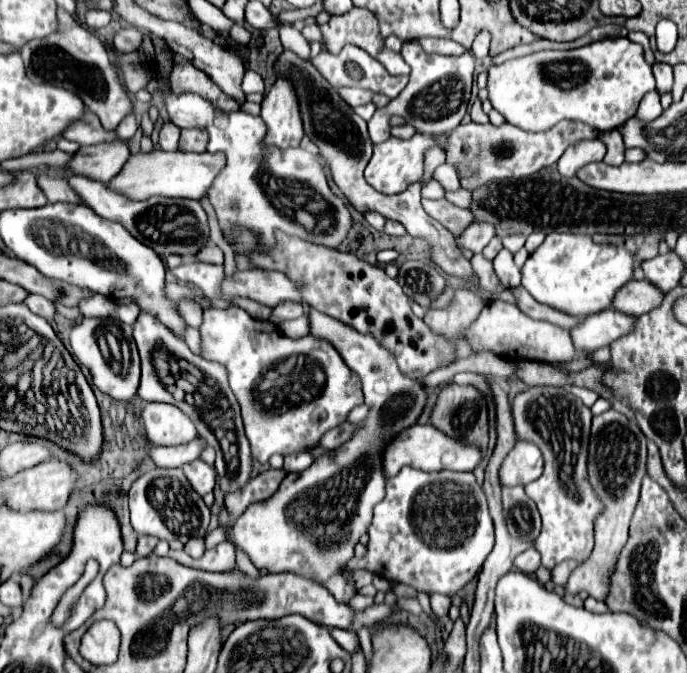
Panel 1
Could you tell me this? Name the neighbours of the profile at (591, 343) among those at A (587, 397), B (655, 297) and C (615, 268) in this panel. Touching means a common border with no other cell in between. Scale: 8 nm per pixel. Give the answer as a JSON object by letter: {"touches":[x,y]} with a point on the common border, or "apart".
{"A":"apart","B":{"touches":[623,312]},"C":{"touches":[597,311]}}

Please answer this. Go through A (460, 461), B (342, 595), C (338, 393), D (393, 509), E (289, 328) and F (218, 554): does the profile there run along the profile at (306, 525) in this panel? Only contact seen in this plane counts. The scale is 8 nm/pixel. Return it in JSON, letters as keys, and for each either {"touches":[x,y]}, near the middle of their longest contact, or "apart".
{"A":{"touches":[389,445]},"B":{"touches":[330,576]},"C":{"touches":[343,361]},"D":{"touches":[377,503]},"E":{"touches":[309,321]},"F":{"touches":[221,542]}}

